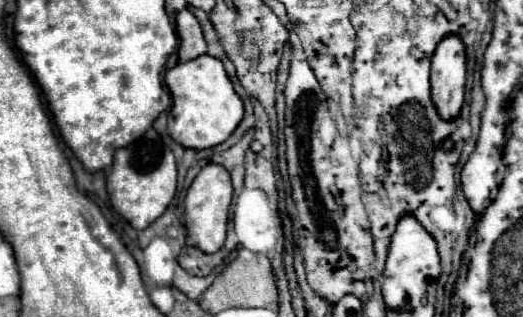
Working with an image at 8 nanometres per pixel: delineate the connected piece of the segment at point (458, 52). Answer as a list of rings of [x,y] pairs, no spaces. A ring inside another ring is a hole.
[[[458,34],[440,40],[432,56],[432,102],[444,120],[458,116],[464,102],[466,84],[466,48]]]

